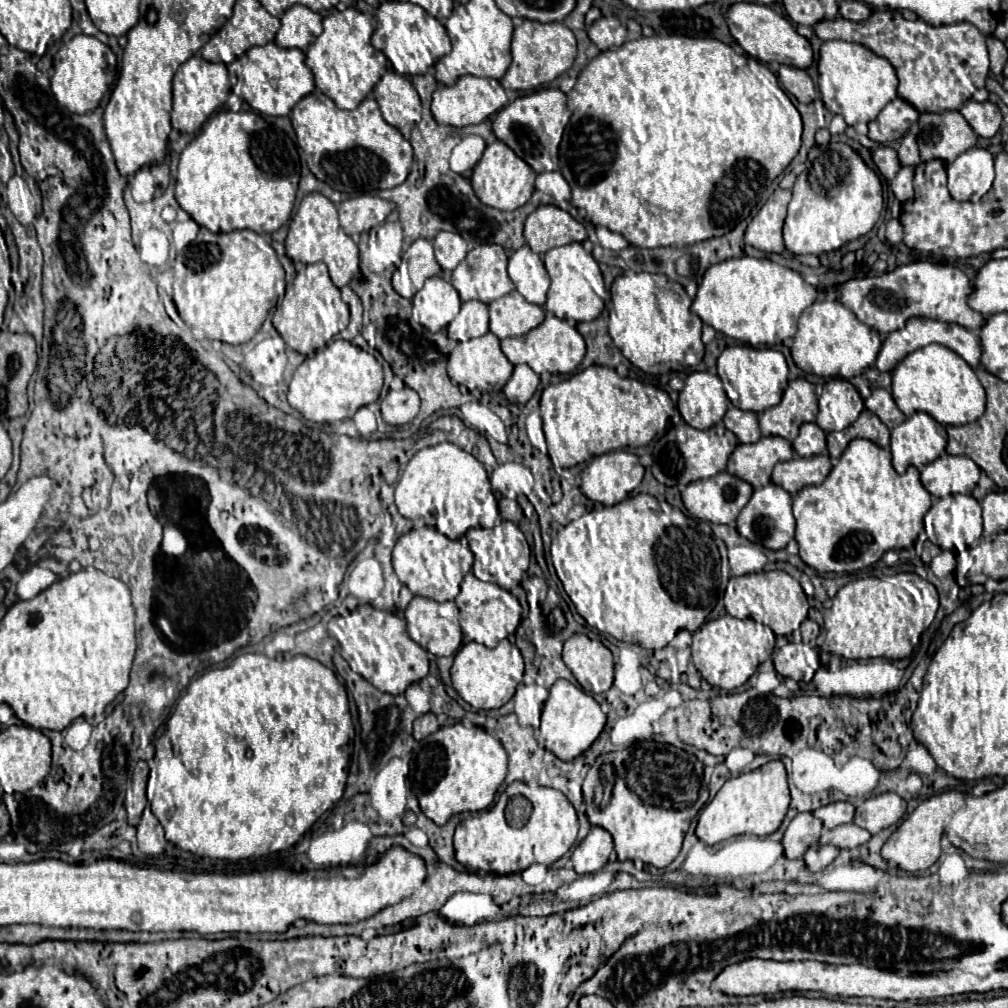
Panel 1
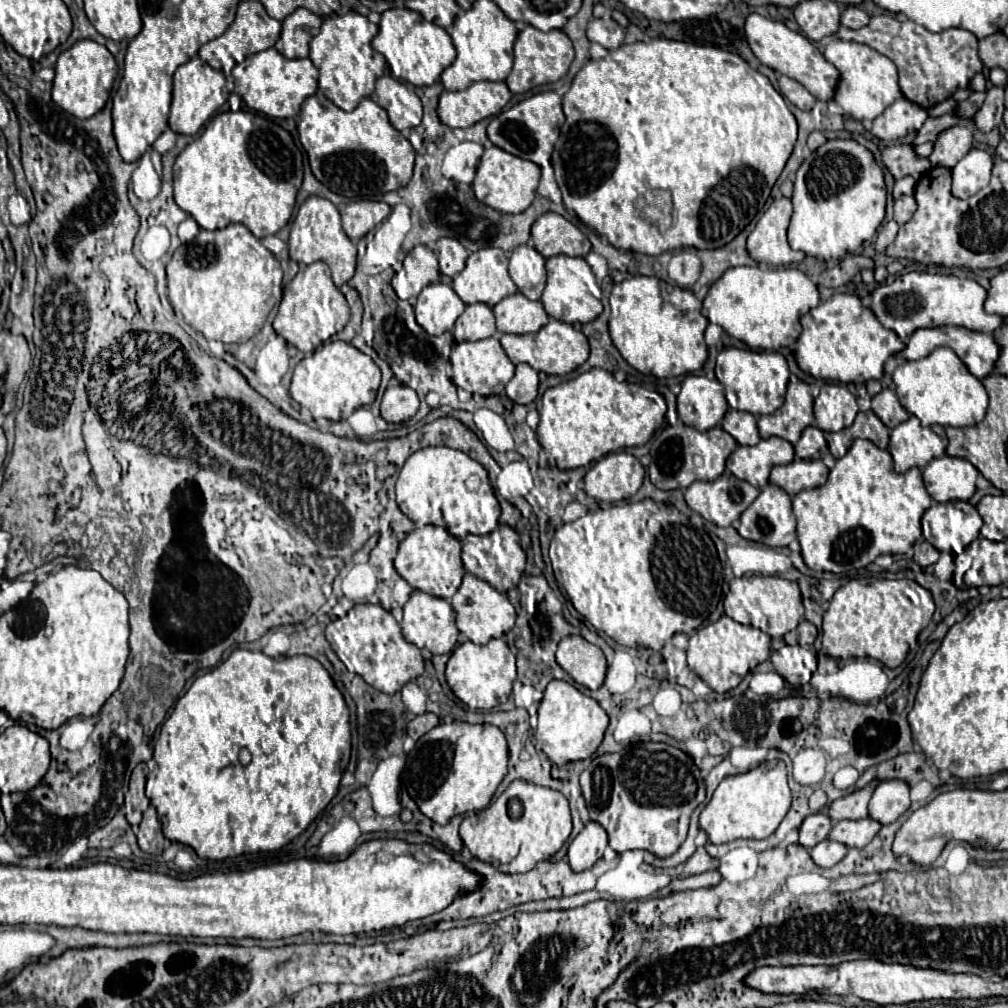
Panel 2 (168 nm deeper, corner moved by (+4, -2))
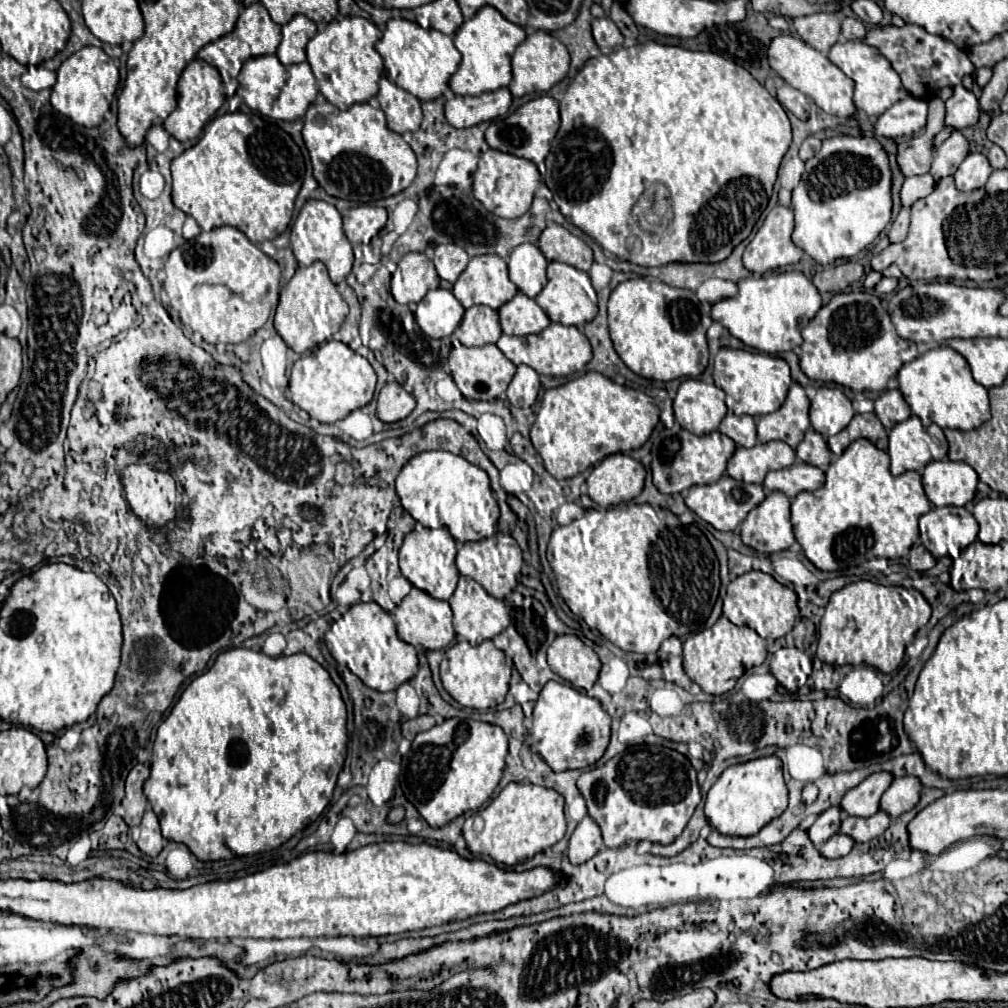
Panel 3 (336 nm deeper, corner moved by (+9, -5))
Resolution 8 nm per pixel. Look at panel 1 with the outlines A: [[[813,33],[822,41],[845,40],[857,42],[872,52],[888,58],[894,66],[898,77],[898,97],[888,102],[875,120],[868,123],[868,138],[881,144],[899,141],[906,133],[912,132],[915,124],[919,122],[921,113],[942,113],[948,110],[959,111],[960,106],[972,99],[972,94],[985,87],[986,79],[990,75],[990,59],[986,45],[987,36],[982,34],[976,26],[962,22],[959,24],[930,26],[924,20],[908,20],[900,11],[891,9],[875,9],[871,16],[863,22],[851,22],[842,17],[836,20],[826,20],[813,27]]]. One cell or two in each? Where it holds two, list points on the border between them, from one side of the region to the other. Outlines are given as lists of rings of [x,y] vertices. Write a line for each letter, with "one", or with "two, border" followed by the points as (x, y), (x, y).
A: two, border (898, 97), (905, 99), (921, 112)

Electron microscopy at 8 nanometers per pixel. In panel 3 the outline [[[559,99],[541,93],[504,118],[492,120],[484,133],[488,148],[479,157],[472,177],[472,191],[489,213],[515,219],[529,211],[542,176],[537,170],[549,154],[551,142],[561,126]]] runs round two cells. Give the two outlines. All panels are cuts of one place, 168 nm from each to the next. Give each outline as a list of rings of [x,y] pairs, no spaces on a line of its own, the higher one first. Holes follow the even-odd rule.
[[[541,93],[535,99],[531,98],[513,114],[509,113],[504,118],[492,120],[484,133],[484,142],[490,149],[511,153],[511,155],[533,161],[535,165],[541,165],[549,154],[551,142],[555,139],[561,126],[560,103],[558,101],[559,99],[549,97],[545,93]]]
[[[486,148],[479,157],[478,166],[472,177],[472,191],[477,200],[489,213],[504,219],[515,219],[529,211],[535,191],[542,176],[533,161],[523,157]]]

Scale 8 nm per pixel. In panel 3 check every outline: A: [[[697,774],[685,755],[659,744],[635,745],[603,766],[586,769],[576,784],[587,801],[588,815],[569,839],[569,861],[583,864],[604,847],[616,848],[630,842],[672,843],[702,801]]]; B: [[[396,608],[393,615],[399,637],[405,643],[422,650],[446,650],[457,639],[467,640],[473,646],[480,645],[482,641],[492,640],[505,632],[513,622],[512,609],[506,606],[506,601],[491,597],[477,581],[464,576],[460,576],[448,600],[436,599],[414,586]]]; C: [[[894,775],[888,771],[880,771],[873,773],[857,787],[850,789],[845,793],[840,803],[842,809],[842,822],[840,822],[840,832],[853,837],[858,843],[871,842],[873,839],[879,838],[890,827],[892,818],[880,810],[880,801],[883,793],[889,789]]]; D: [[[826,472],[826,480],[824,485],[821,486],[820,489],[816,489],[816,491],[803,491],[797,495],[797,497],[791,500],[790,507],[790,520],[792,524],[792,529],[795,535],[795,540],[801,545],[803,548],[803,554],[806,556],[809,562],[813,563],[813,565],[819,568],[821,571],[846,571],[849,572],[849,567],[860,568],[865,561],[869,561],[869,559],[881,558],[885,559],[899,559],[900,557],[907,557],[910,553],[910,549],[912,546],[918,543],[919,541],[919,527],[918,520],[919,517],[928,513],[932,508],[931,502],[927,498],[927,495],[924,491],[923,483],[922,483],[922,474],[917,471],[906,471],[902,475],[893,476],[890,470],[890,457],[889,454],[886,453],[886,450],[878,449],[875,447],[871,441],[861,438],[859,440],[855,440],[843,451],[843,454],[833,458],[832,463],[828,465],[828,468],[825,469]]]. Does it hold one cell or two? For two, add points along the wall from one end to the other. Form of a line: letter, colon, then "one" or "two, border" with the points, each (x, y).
A: two, border (588, 815), (598, 826), (605, 846)
B: two, border (448, 600), (451, 609), (451, 622), (457, 638)
C: two, border (879, 809), (869, 816), (855, 816), (842, 812)
D: one

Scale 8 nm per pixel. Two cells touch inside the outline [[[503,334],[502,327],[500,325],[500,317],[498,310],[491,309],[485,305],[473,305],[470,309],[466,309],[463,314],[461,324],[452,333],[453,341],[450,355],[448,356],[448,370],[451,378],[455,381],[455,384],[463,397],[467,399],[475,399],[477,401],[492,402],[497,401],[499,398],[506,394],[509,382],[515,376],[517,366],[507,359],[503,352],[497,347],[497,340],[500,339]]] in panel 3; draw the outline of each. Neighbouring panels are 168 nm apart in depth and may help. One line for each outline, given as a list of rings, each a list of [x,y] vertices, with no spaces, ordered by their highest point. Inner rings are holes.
[[[485,305],[466,309],[461,324],[452,333],[455,341],[467,347],[496,344],[503,334],[498,310]]]
[[[453,341],[448,356],[448,370],[451,378],[463,397],[477,401],[492,402],[506,394],[509,382],[515,376],[517,366],[507,359],[499,350],[497,344],[483,345],[483,347],[467,347],[461,342]]]

